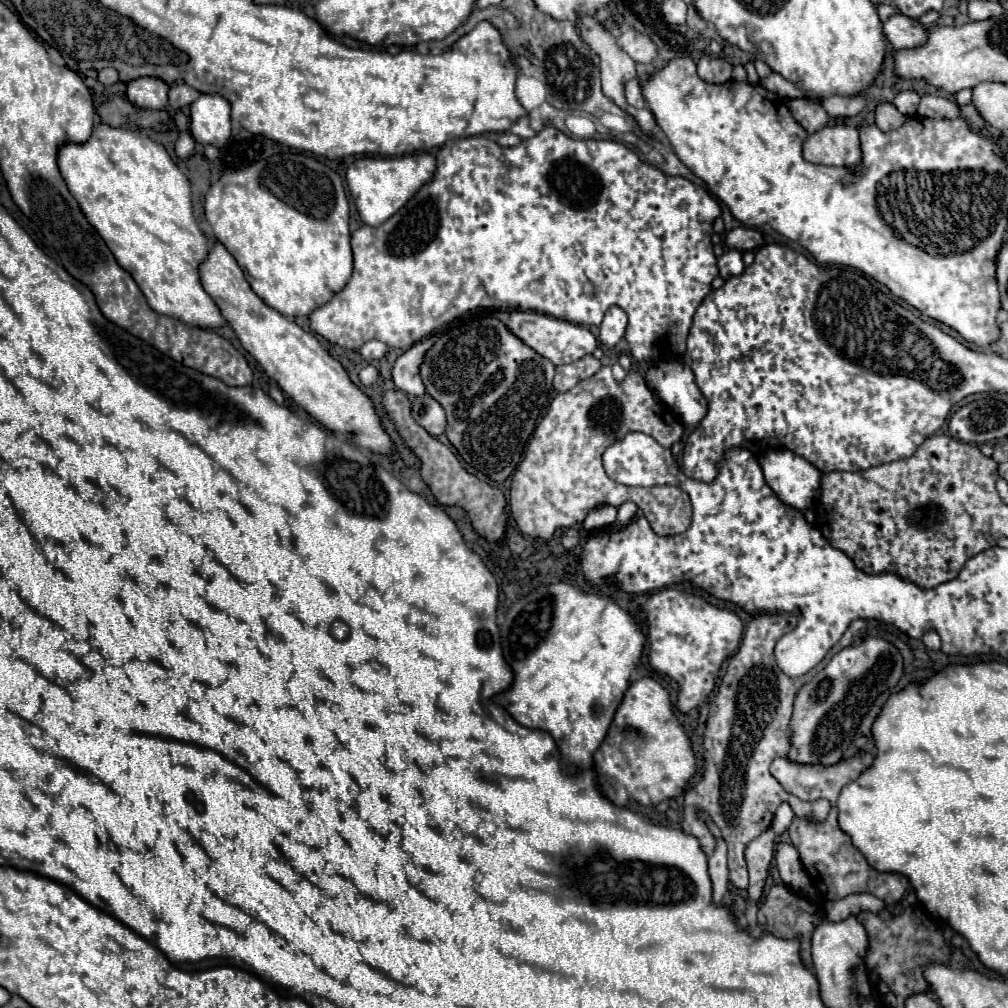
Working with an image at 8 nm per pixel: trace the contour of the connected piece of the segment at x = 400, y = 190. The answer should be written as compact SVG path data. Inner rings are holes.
M412 153L404 157L362 157L356 159L346 171L346 183L354 197L360 219L378 227L388 221L436 171L436 159L428 153Z

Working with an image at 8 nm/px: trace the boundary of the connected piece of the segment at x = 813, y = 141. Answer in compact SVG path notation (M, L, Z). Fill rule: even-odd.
M846 123L826 125L806 137L802 155L808 163L854 167L862 157L858 131Z

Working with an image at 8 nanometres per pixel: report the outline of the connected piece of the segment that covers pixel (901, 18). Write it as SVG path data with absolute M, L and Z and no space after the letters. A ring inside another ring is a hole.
M896 13L884 21L884 37L894 45L894 49L918 47L928 37L926 29L912 17Z

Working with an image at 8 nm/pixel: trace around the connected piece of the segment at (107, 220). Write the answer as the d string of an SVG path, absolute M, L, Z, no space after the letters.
M100 123L90 141L84 145L66 143L58 153L58 167L70 193L80 203L86 219L96 227L102 235L110 251L122 269L126 269L140 291L144 293L148 305L162 315L180 319L184 325L200 327L200 329L218 329L226 321L212 301L212 297L202 289L198 267L204 263L210 251L210 239L202 233L196 223L192 209L192 191L188 177L174 165L166 149L152 141L150 137L132 131L132 129L114 129L110 125Z

